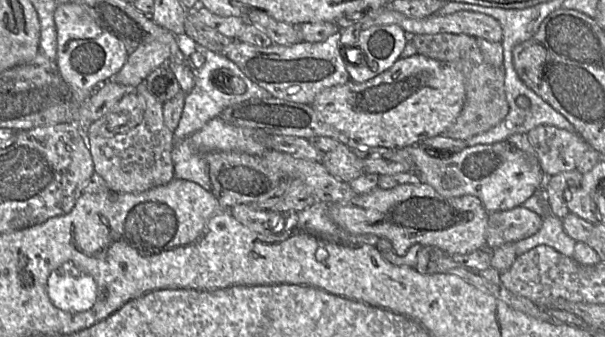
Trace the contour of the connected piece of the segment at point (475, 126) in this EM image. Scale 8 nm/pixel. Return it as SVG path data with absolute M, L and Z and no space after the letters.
M424 34L410 36L417 53L426 57L450 63L461 71L465 78L466 101L464 108L445 135L460 140L486 132L502 122L509 113L504 89L504 66L495 68L483 57L476 38L466 34Z

